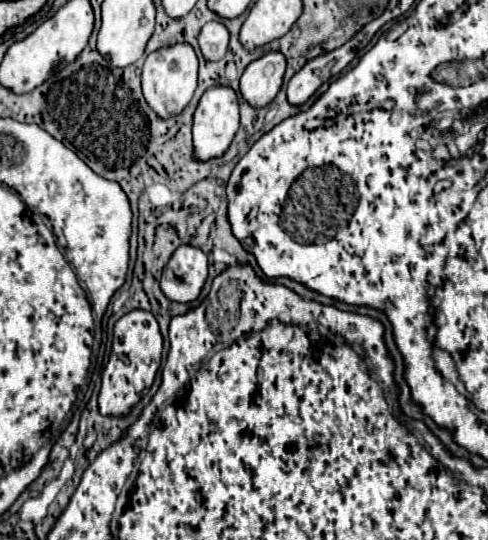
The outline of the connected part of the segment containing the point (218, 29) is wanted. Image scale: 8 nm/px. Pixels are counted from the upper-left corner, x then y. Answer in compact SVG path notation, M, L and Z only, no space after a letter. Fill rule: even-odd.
M208 22L200 30L200 34L198 34L198 44L200 44L202 56L208 62L224 58L224 54L228 50L228 32L226 32L224 24L220 24L220 22Z

